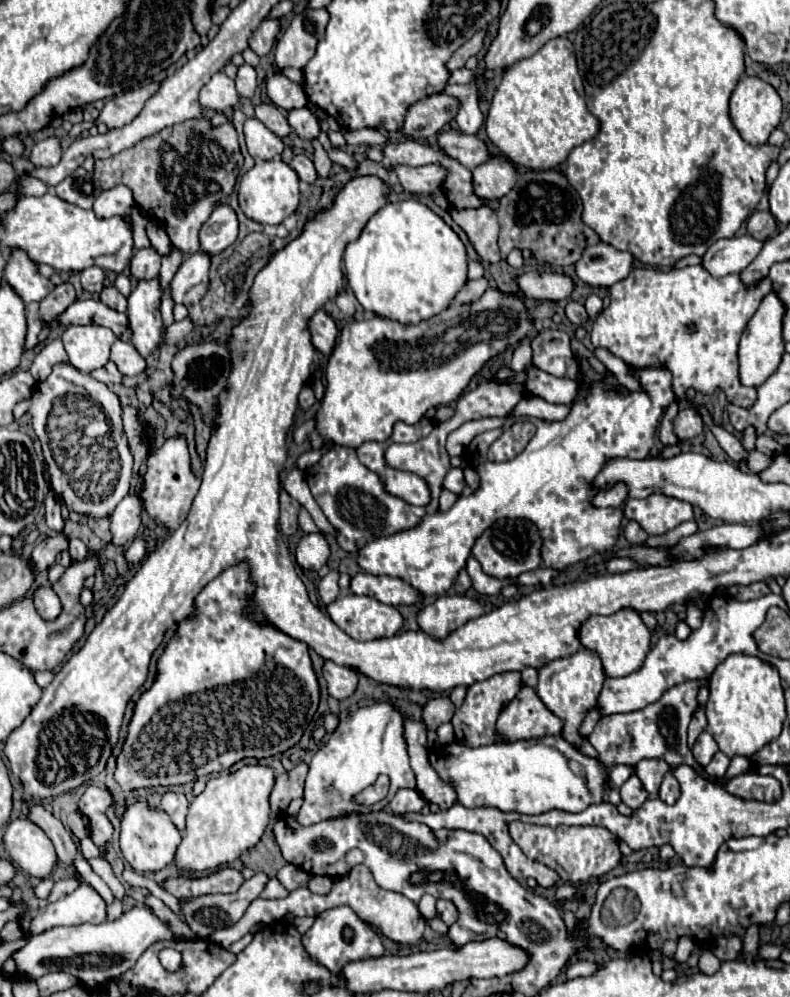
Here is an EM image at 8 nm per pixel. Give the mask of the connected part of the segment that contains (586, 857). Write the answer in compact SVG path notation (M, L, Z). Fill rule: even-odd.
M512 822L510 836L520 846L520 850L536 862L542 862L556 870L564 882L582 884L590 878L600 878L614 870L620 860L622 852L618 846L618 836L612 834L604 826L538 826L526 822Z

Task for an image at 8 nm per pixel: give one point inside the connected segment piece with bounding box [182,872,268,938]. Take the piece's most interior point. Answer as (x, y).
(217, 910)

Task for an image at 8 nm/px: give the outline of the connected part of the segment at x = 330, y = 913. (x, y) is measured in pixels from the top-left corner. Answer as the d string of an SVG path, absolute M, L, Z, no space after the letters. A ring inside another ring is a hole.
M346 904L318 914L314 926L302 936L302 942L304 942L304 948L310 952L310 956L314 956L320 964L324 964L332 974L340 974L342 966L352 960L362 960L362 958L384 954L384 944L378 932Z

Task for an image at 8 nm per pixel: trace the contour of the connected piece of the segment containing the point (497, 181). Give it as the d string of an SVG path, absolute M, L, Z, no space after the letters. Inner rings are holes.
M492 154L484 164L480 164L474 172L474 190L482 198L502 198L506 196L518 180L518 172L500 154Z

